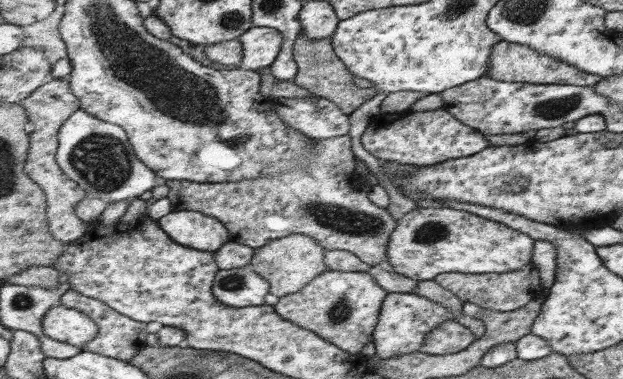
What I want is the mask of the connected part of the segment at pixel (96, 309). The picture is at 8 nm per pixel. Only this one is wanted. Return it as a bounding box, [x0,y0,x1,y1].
[60,290,148,362]

